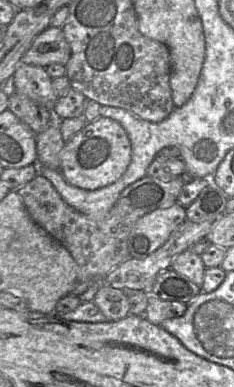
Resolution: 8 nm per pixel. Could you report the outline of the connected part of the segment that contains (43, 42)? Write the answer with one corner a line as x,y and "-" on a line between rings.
49,26
34,39
21,62
41,67
55,63
65,66
70,55
70,46
62,28

